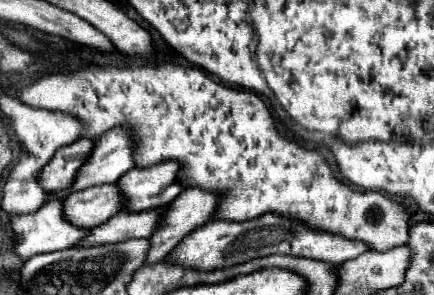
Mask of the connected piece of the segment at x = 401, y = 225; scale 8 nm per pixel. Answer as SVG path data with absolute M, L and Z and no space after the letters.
M148 64L140 66L140 76L136 76L136 68L130 66L84 68L66 76L42 76L24 88L18 98L34 108L60 110L80 118L86 124L86 134L94 140L112 126L130 124L136 132L136 166L152 166L162 160L180 160L180 178L188 186L216 190L222 194L222 204L216 218L250 220L264 212L278 212L290 218L300 218L306 224L312 222L316 228L366 242L372 250L402 246L410 238L412 212L404 204L380 192L358 192L342 184L334 176L330 164L318 156L316 150L308 150L276 130L270 110L254 92L218 84L202 70L174 64Z

